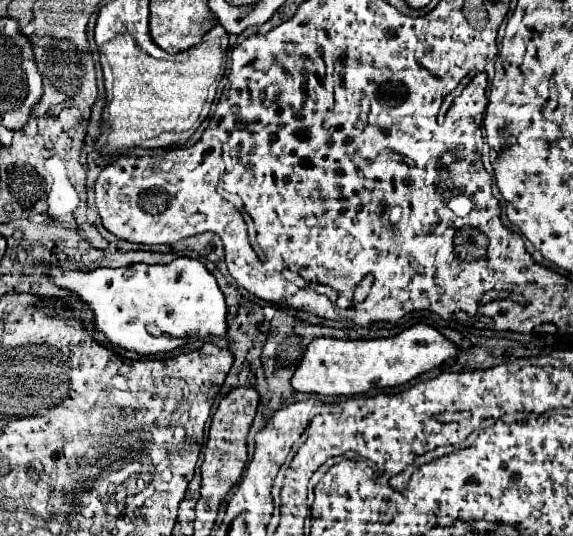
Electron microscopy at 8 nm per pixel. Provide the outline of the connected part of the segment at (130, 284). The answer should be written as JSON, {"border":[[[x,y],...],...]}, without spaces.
{"border":[[[177,258],[169,264],[137,264],[129,268],[97,268],[91,272],[63,270],[41,264],[47,278],[73,294],[93,312],[93,326],[111,344],[141,356],[170,352],[186,344],[190,336],[227,338],[227,306],[215,276],[193,258]]]}

